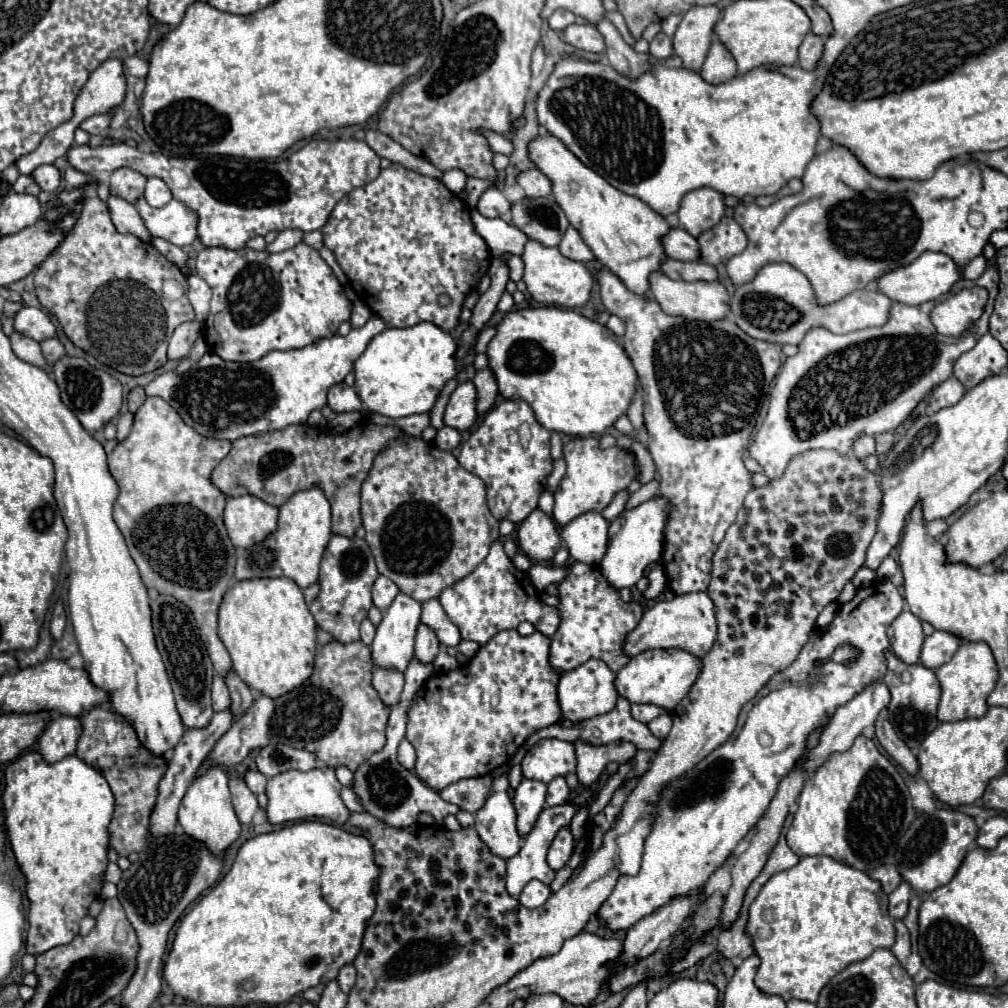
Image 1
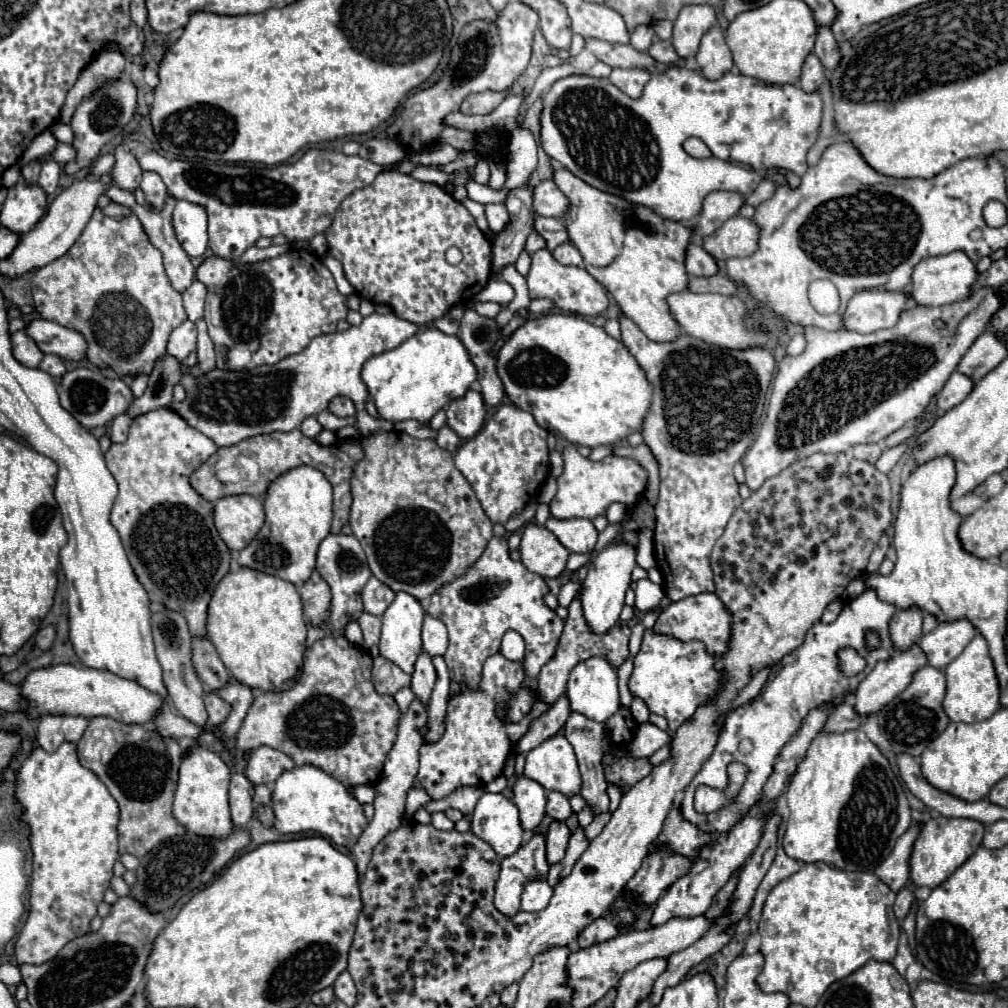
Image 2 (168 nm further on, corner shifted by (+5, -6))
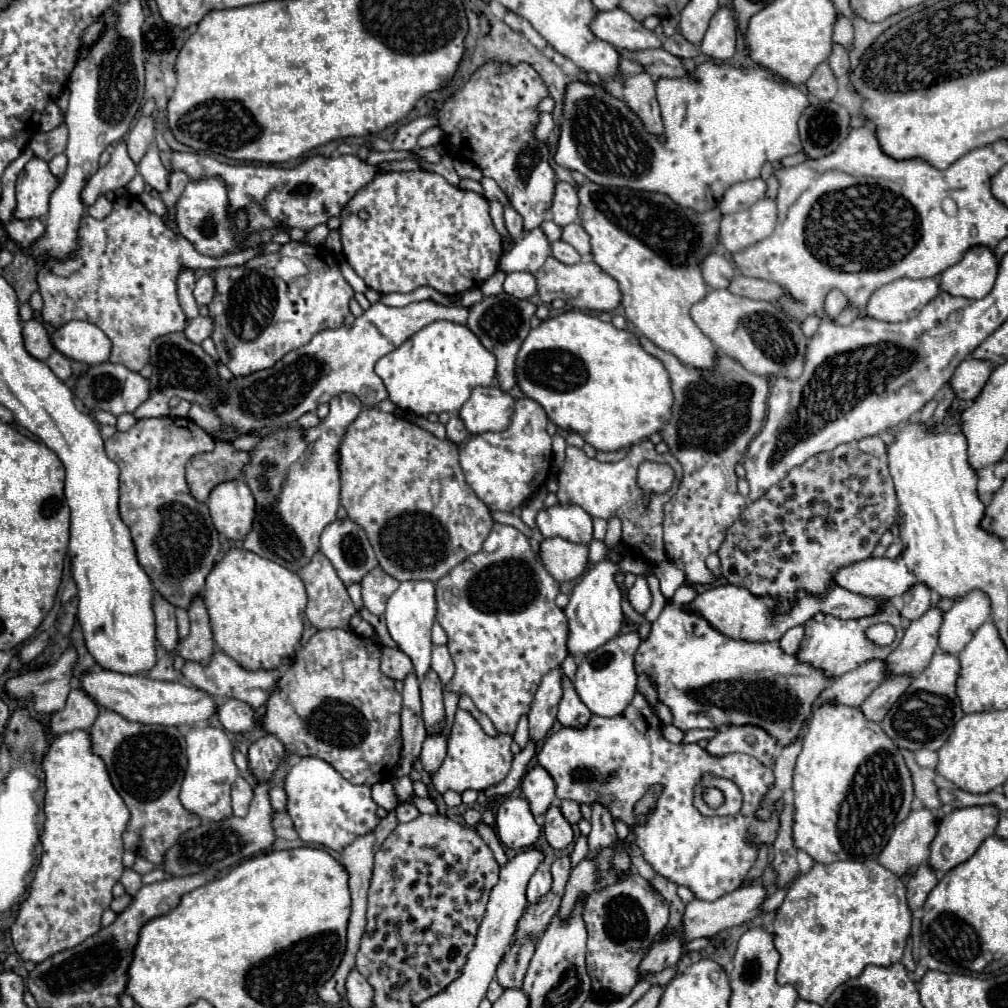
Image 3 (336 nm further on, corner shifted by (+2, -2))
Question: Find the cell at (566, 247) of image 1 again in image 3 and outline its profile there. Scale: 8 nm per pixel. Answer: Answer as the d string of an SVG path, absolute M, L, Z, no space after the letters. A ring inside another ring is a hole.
M558 240L558 242L552 244L552 256L554 256L556 260L560 260L562 264L568 264L568 266L580 262L580 254L578 254L570 244L566 244L566 242L562 242L562 240Z

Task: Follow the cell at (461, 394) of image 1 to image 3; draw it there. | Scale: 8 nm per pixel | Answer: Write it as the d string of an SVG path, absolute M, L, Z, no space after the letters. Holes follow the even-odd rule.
M492 384L472 390L472 396L460 408L458 416L462 418L470 434L500 432L508 428L512 410L514 398L508 392L500 390L496 384Z

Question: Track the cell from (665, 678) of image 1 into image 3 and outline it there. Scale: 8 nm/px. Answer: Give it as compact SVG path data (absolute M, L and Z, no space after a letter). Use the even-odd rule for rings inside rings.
M668 602L668 604L666 604L666 608L664 608L662 614L658 616L658 620L652 622L652 632L650 632L650 636L648 636L646 640L642 640L642 644L640 644L638 652L636 652L636 672L638 672L638 674L640 674L640 672L646 672L646 674L652 678L652 682L658 686L658 698L660 698L660 702L664 702L664 704L672 710L672 714L674 714L674 726L678 726L680 730L692 730L692 728L712 728L712 730L716 730L716 728L720 728L720 726L760 726L760 728L766 730L772 738L776 738L778 746L782 746L782 748L784 748L784 746L790 746L792 742L796 742L802 724L804 724L804 722L810 718L810 714L812 714L812 708L810 708L810 706L814 706L816 696L818 696L818 694L828 686L828 682L832 680L832 678L828 678L828 676L824 674L824 670L800 662L800 660L796 658L796 654L786 654L786 652L782 652L782 648L780 648L778 644L774 644L774 642L730 640L728 636L724 636L722 632L718 632L716 628L712 628L700 614L694 614L694 612L686 610L686 606L674 604L674 602Z

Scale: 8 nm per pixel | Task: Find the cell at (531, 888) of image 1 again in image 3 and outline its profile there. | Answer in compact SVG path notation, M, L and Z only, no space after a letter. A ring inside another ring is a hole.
M540 866L530 882L528 882L528 892L526 892L526 898L528 902L538 902L544 894L550 892L550 886L552 886L552 874L550 874L550 868L548 866Z

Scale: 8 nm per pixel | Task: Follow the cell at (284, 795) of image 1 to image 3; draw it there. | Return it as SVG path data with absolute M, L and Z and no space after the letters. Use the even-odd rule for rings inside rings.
M300 758L300 762L288 770L284 788L288 794L288 814L294 822L294 830L300 840L308 844L342 852L358 836L372 832L380 824L380 818L376 816L378 806L372 800L370 788L350 784L322 758Z

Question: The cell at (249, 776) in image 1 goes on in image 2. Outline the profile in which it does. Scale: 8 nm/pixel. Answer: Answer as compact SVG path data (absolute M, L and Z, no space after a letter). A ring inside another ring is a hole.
M253 786L253 802L255 804L269 804L271 802L271 790L269 786Z

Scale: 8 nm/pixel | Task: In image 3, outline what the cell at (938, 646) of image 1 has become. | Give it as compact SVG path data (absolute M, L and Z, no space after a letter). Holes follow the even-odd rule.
M972 590L944 614L940 628L940 648L958 654L974 632L990 618L990 598L982 590Z

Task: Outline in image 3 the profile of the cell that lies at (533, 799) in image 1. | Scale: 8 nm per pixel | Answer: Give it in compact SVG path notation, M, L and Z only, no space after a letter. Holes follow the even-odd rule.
M534 766L532 770L526 772L526 776L522 780L522 792L524 792L526 800L530 802L534 816L544 814L556 796L554 780L542 766Z

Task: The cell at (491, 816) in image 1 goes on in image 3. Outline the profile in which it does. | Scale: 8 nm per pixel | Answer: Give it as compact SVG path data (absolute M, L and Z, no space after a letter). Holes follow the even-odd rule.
M510 796L500 800L496 810L496 832L506 848L530 848L540 836L528 800L522 796Z

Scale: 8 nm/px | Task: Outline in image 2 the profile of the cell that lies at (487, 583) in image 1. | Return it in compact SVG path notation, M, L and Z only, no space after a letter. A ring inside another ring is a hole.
M491 538L483 556L469 568L469 572L457 580L453 580L451 584L445 584L441 586L429 600L429 608L427 612L435 618L439 618L447 630L449 630L449 648L445 652L445 662L449 666L449 672L451 672L451 678L461 682L465 680L465 684L469 688L477 688L479 680L481 680L481 666L483 662L487 660L487 656L495 654L499 650L499 644L501 644L501 638L507 630L517 630L525 644L527 644L527 652L531 652L531 664L525 664L525 674L527 674L527 680L525 680L525 686L519 690L517 696L511 698L509 706L507 706L507 712L501 714L505 716L507 720L511 722L517 722L521 720L529 710L531 710L531 700L533 700L533 694L529 692L535 690L537 686L537 676L539 676L539 670L541 666L555 654L555 648L557 648L557 642L559 642L559 636L563 632L563 620L553 612L549 610L545 604L543 604L543 594L549 592L545 580L539 576L539 574L533 574L529 572L521 562L513 562L509 558L509 548L507 548L507 542L505 538Z

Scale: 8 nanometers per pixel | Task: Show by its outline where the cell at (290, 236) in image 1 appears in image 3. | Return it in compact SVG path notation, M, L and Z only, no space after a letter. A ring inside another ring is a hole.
M122 194L114 200L114 210L110 216L96 220L88 214L82 216L80 226L80 248L68 260L48 260L38 272L38 286L44 300L42 318L52 328L60 328L72 320L86 320L96 324L110 340L112 340L112 356L110 362L124 364L132 372L140 372L144 364L150 360L150 344L160 334L180 332L186 326L186 316L178 304L176 280L182 268L196 270L196 266L206 266L206 270L220 270L230 266L242 266L250 258L258 254L258 250L246 248L238 252L224 254L220 258L210 258L200 252L180 234L174 234L160 216L146 210L134 194Z

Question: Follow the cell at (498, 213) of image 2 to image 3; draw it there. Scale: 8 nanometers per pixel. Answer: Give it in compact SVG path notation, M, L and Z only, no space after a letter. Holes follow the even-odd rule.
M508 206L508 208L504 208L504 220L506 220L506 228L508 228L510 236L514 240L520 240L524 236L524 220L522 220L522 216L512 206Z

